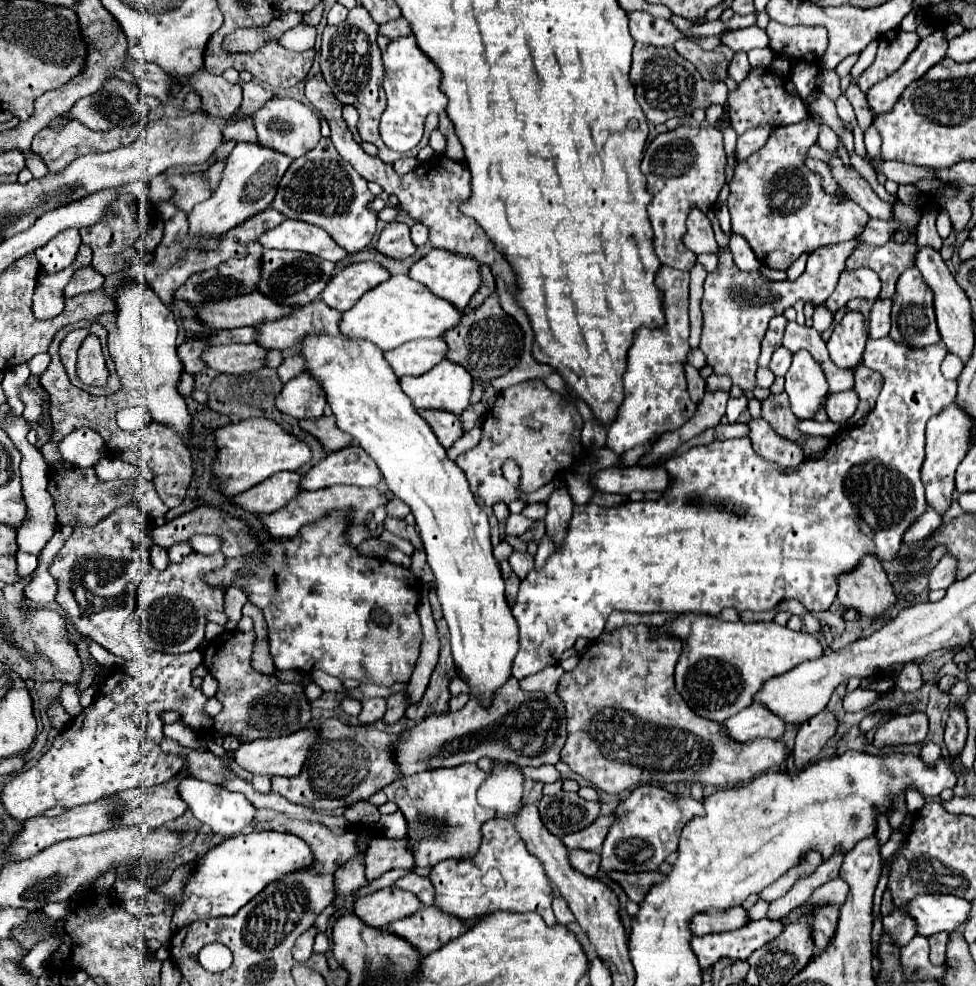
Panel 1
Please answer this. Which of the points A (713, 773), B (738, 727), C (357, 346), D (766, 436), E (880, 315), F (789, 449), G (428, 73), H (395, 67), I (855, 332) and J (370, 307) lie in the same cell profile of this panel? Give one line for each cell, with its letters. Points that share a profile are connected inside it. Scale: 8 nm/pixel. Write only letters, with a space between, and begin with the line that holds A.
A
B
C
D F
E
G H
I
J

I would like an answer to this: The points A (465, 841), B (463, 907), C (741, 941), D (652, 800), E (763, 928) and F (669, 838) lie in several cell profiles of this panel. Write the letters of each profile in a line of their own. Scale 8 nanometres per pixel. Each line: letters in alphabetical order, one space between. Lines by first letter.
A
B
C E
D F

